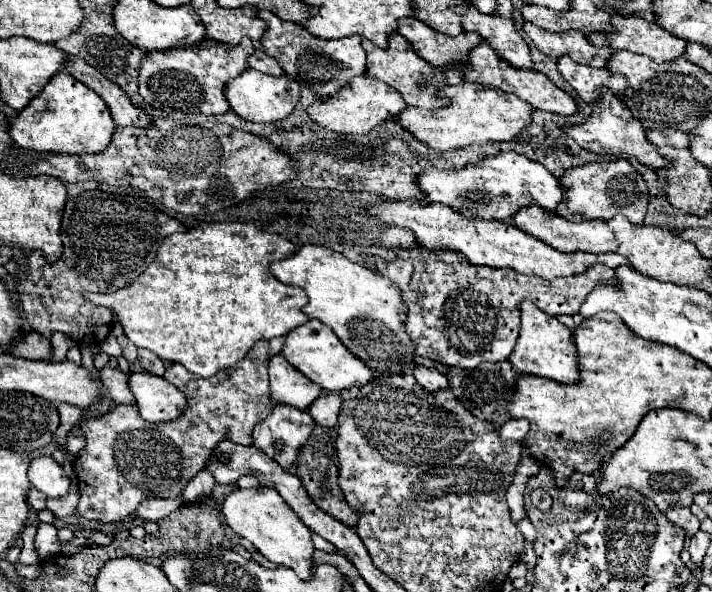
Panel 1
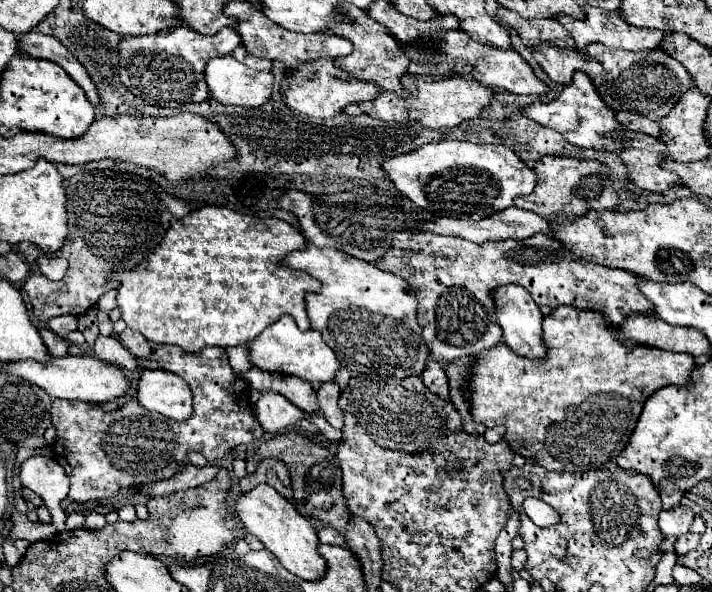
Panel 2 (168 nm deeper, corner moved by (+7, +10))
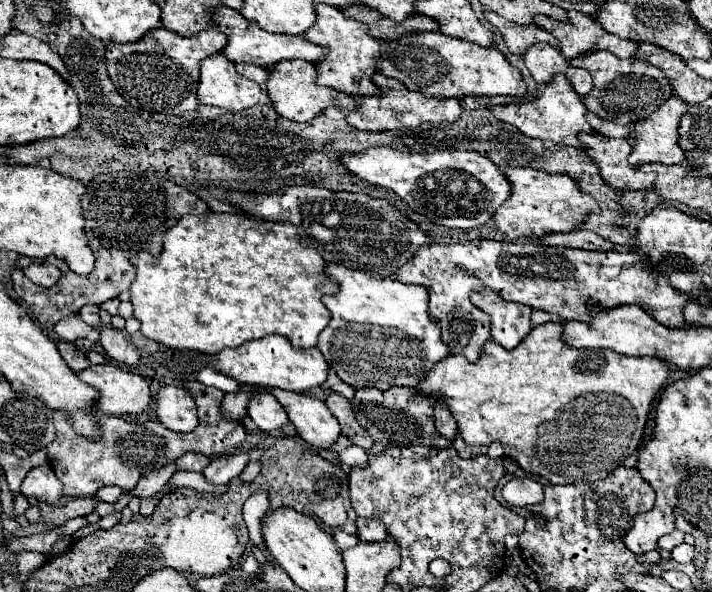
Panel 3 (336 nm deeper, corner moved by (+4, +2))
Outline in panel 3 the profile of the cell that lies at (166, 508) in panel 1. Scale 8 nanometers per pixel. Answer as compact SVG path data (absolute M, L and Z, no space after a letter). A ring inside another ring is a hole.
M235 452L233 456L221 456L211 460L211 464L203 470L203 476L207 482L219 486L219 484L227 484L231 478L239 476L241 470L247 466L249 456L245 452Z

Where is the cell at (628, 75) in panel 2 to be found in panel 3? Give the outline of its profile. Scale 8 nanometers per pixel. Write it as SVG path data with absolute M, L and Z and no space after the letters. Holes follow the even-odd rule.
M595 50L571 60L571 64L589 70L595 80L593 90L583 100L587 110L623 126L633 126L639 120L651 116L651 112L655 112L655 108L659 108L663 100L675 96L675 90L671 88L667 76L663 76L663 72L659 72L659 68L655 68L653 64L647 64L647 60L621 60L607 50Z

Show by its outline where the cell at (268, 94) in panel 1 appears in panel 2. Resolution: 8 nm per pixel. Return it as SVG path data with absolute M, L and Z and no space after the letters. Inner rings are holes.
M232 56L210 58L204 70L208 90L220 104L242 104L248 108L268 102L274 76L246 68Z

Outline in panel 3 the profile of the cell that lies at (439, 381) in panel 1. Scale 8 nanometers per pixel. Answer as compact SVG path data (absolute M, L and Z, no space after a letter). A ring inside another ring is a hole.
M439 400L433 402L433 408L435 408L435 426L439 434L453 440L457 434L457 424L455 424L455 418L451 416L451 410L447 408L445 402L439 402Z

